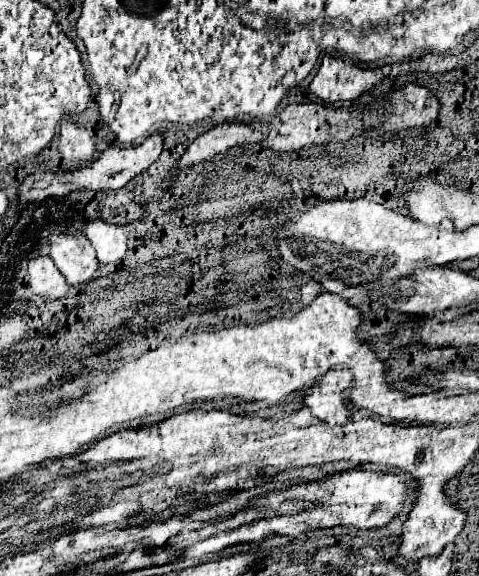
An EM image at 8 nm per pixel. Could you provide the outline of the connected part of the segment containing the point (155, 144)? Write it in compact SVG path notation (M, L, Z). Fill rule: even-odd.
M153 134L151 138L147 138L143 144L133 146L133 148L123 148L123 146L111 146L105 152L101 152L101 156L87 164L85 168L77 168L77 170L65 170L65 172L41 172L41 174L31 174L27 176L21 184L19 184L19 192L17 192L17 200L19 200L19 208L25 208L29 202L39 202L43 204L47 198L57 198L63 200L67 198L71 192L75 190L117 190L123 188L129 180L133 180L137 174L141 174L143 170L147 170L161 154L163 150L163 138L161 134Z

